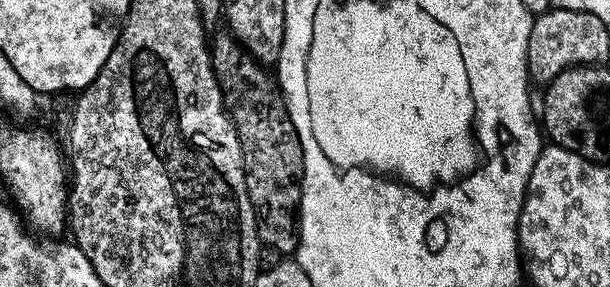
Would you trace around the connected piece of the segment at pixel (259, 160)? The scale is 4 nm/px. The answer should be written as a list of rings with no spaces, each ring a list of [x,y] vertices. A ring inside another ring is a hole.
[[[223,33],[210,38],[212,67],[220,81],[224,107],[238,132],[244,157],[246,192],[256,213],[256,235],[263,245],[278,248],[282,256],[292,256],[300,243],[298,211],[300,189],[304,183],[300,137],[288,115],[279,81],[270,73],[269,67],[244,49],[232,33]]]

